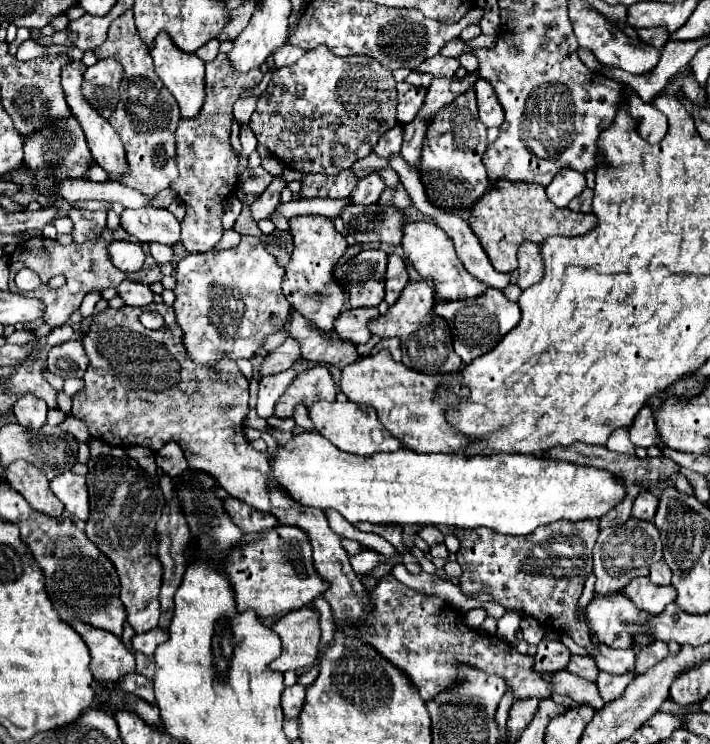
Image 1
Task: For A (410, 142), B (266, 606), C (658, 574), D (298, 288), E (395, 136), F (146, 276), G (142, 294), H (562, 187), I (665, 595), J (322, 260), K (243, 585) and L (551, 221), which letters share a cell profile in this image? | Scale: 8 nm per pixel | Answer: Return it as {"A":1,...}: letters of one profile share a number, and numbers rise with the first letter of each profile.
{"A":1,"B":2,"C":3,"D":4,"E":5,"F":6,"G":7,"H":8,"I":9,"J":4,"K":2,"L":10}

